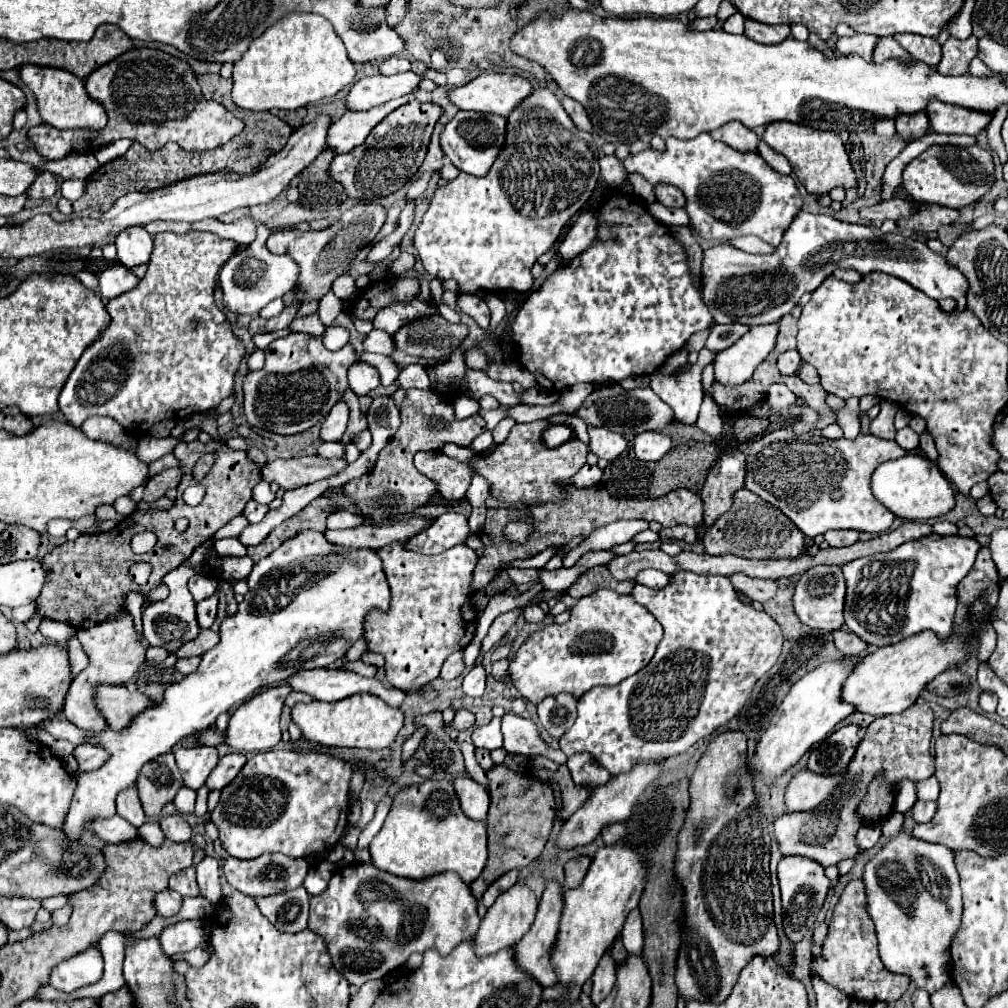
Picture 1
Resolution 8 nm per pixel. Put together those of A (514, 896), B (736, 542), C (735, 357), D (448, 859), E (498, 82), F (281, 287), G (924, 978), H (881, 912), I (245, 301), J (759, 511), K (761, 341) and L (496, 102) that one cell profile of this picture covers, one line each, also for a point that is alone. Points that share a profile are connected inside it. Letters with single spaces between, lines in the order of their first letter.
A
B J
C K
D
E L
F I
G H

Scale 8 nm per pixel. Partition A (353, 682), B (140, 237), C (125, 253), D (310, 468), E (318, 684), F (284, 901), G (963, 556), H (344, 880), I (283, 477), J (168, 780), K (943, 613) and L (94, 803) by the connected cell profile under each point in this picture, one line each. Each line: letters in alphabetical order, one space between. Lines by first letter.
A E
B C
D I
F
G K
H
J
L

